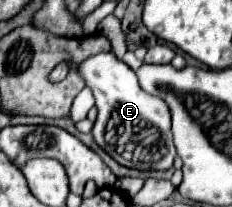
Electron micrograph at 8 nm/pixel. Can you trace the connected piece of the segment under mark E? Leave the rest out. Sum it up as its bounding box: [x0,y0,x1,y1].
[81,54,177,170]

